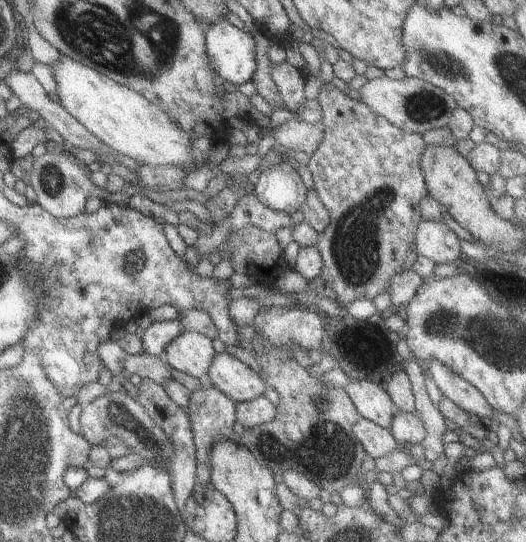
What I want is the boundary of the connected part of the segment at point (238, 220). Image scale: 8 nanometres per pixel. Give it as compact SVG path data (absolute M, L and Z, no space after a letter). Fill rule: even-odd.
M253 193L240 196L229 213L229 220L232 232L245 225L267 232L275 232L279 227L292 227L289 214L262 205Z

